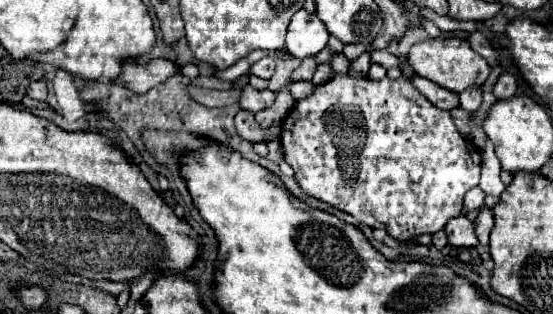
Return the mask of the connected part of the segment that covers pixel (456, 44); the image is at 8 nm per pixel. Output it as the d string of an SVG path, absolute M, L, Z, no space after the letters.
M430 38L430 40L418 42L410 48L408 60L412 68L418 72L418 76L432 80L438 86L456 94L464 92L470 86L484 84L490 74L488 62L480 54L476 54L466 40L458 40L458 38Z

